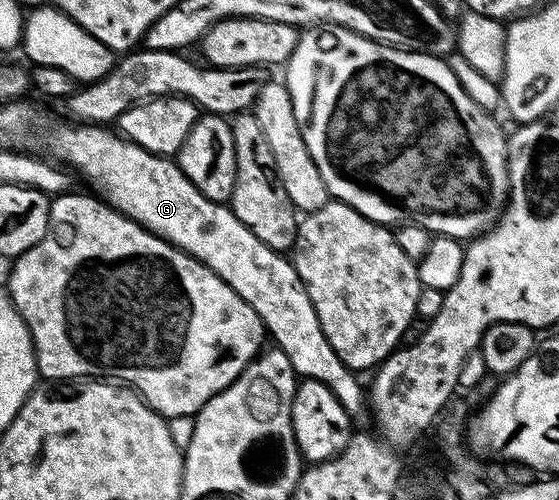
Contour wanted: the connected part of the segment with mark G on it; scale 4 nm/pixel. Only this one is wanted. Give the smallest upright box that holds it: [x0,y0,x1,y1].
[51,124,367,419]

